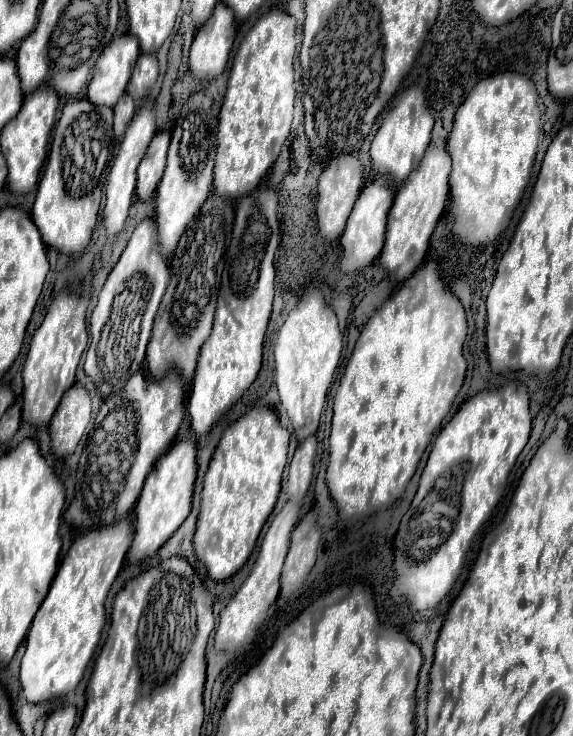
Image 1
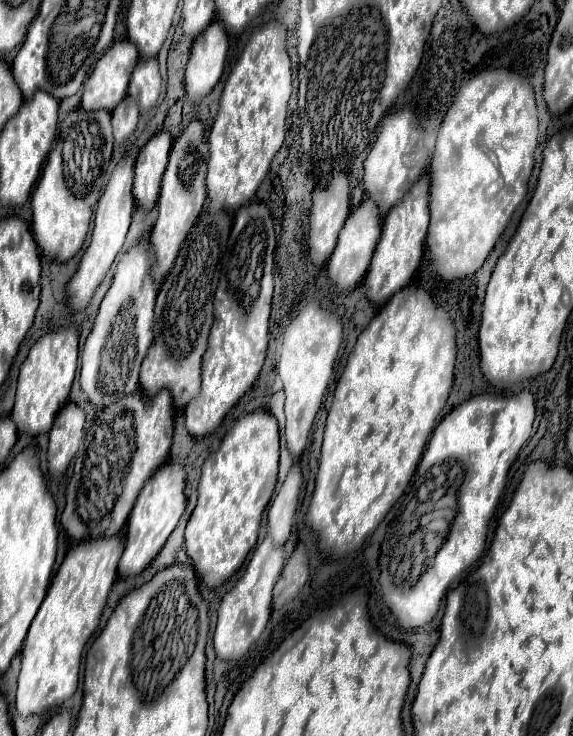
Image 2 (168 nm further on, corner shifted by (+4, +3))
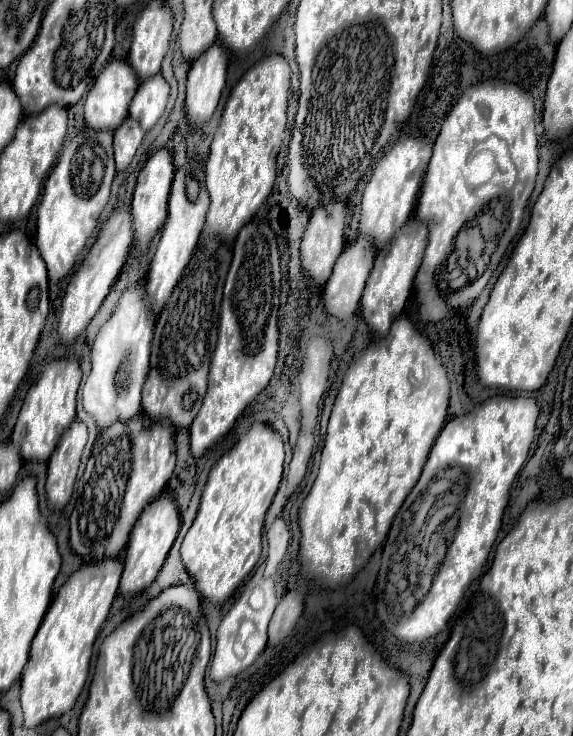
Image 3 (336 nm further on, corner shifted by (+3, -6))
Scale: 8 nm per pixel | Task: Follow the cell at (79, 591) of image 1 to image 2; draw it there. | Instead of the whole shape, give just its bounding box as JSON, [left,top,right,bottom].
[17,535,123,715]

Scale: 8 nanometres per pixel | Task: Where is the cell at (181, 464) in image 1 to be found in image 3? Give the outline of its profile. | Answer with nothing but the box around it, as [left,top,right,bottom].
[120,492,180,596]

